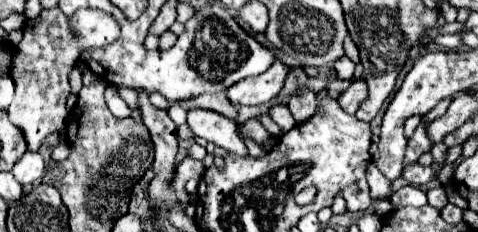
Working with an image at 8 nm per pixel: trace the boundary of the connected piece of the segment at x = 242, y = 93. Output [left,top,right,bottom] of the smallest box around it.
[226,60,290,106]

